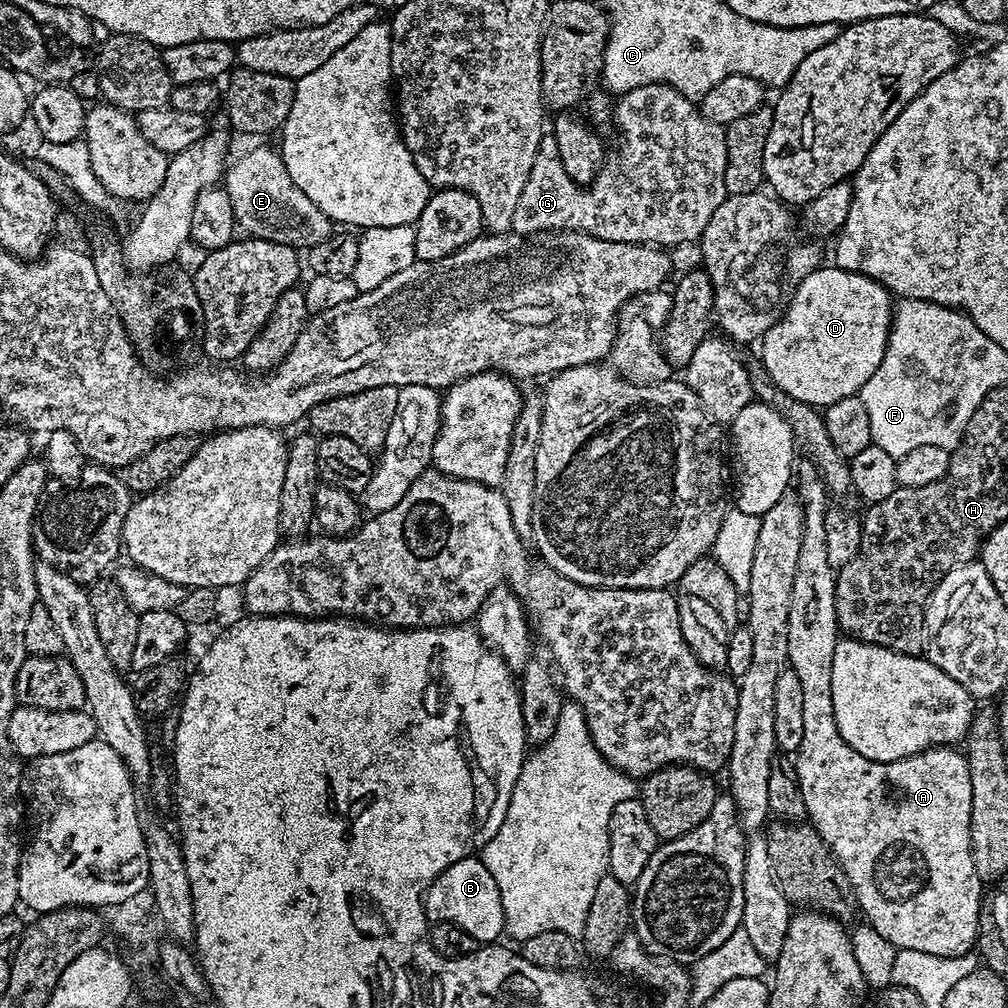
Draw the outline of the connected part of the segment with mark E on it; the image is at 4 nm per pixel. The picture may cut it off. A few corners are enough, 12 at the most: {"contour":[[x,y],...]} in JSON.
{"contour":[[283,155],[233,159],[231,215],[245,233],[300,246],[318,209]]}

